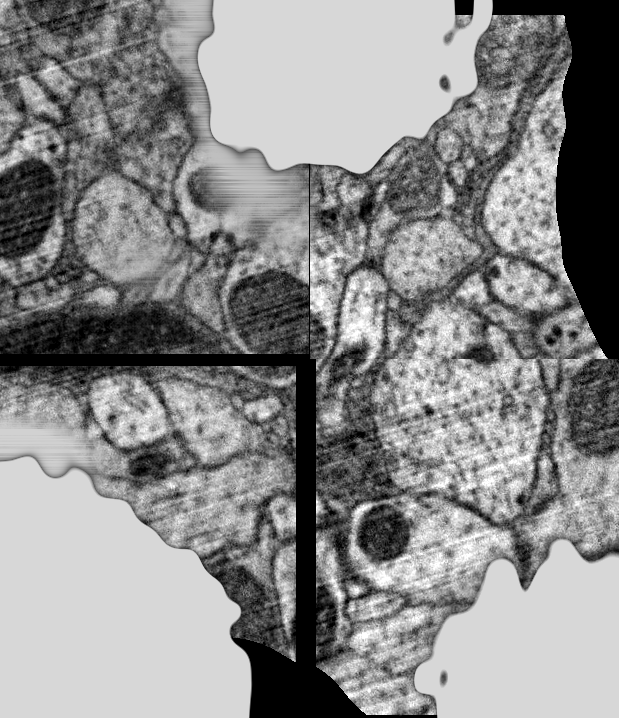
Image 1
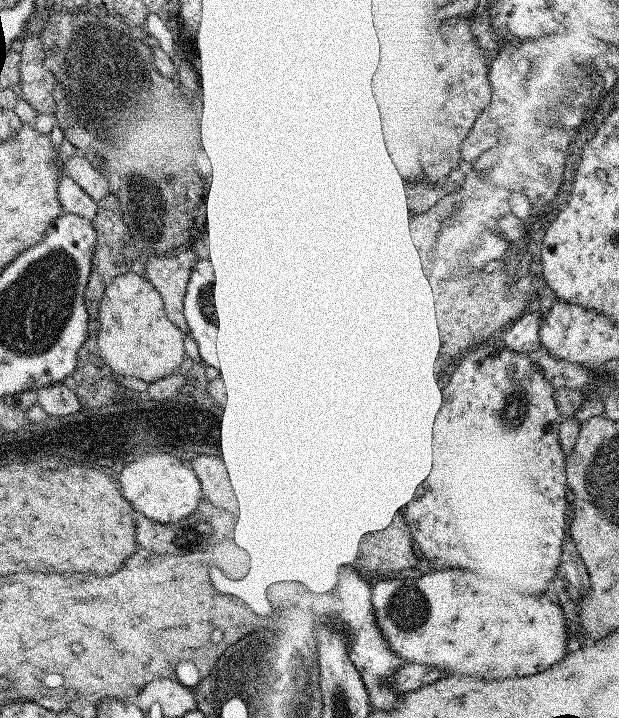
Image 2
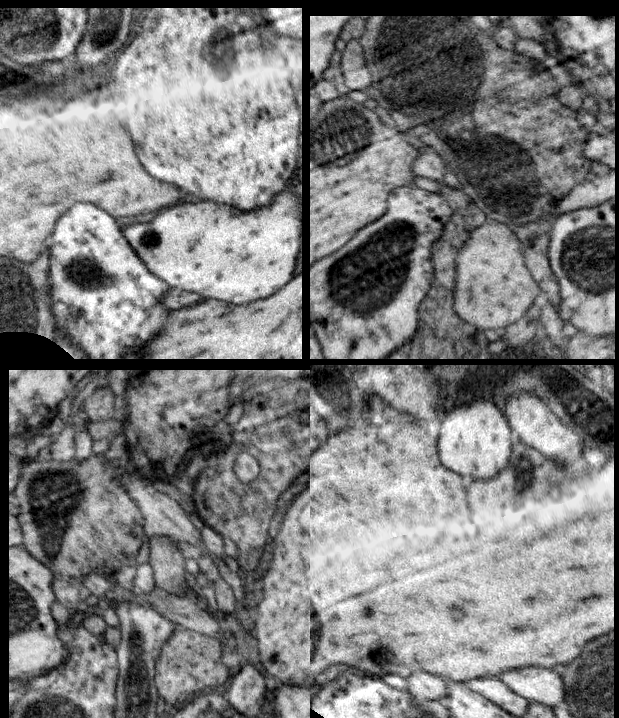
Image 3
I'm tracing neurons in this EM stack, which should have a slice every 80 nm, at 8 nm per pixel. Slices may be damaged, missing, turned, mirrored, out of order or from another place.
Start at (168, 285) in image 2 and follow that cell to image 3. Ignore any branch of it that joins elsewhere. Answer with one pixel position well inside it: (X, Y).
(539, 253)

